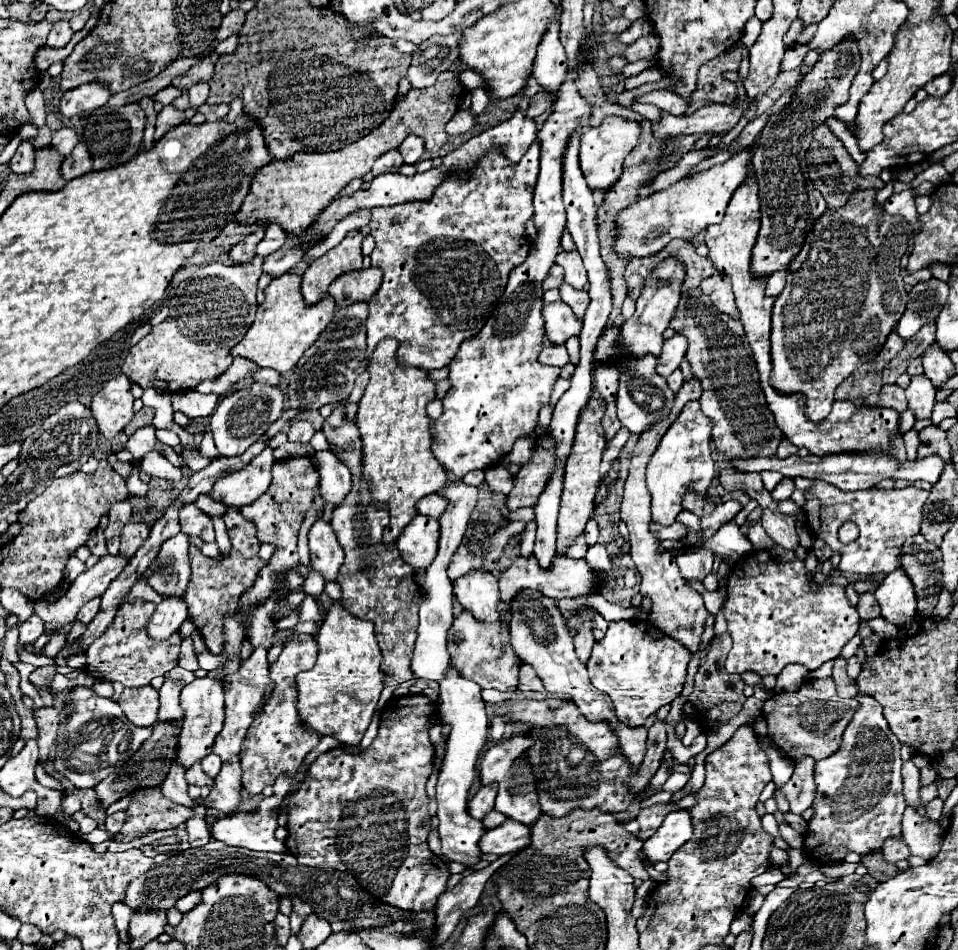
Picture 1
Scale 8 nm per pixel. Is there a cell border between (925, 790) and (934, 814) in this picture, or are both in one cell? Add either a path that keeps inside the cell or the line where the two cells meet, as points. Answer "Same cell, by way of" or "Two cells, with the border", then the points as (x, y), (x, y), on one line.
Two cells, with the border (924, 815), (925, 806), (932, 799), (935, 799), (938, 796)

